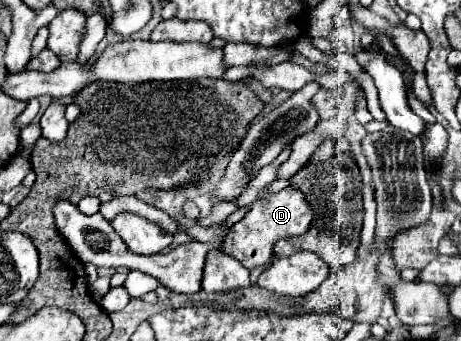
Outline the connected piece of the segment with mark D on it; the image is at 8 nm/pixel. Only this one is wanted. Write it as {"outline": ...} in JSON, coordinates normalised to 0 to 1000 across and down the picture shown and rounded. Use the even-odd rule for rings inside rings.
{"outline":[[[575,545],[575,551],[566,551],[557,587],[549,598],[540,598],[540,616],[531,622],[527,645],[518,645],[514,657],[501,663],[479,733],[484,733],[484,745],[514,757],[540,792],[579,780],[588,768],[588,757],[597,751],[597,739],[592,739],[597,710],[618,692],[662,686],[675,663],[675,645],[679,645],[679,610],[666,592],[662,569],[649,563],[640,545],[623,545],[605,563],[584,563],[584,545]]]}

